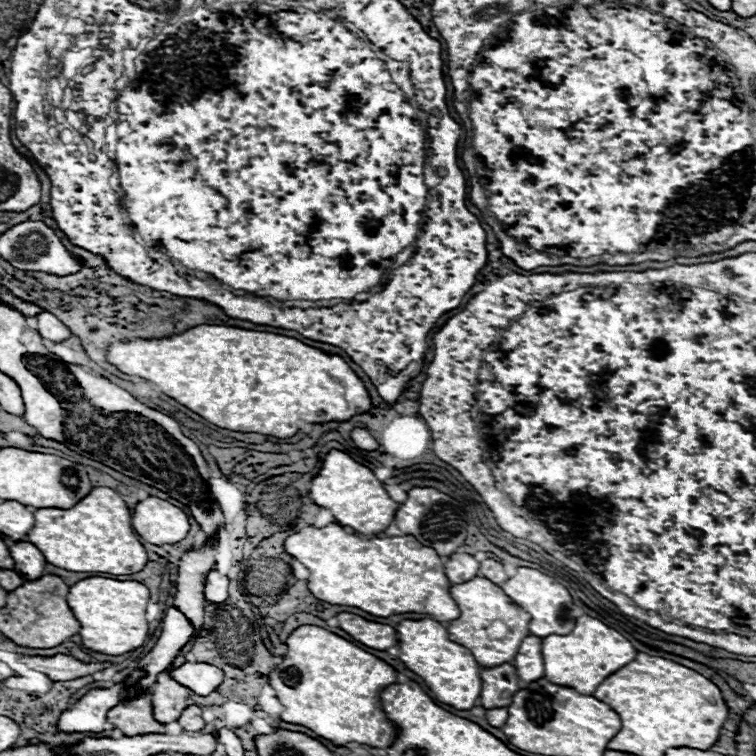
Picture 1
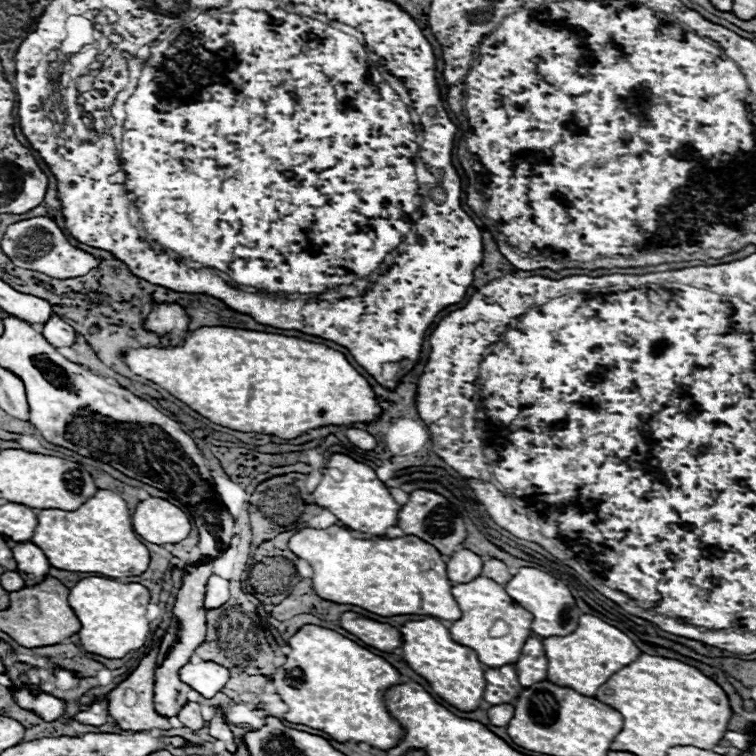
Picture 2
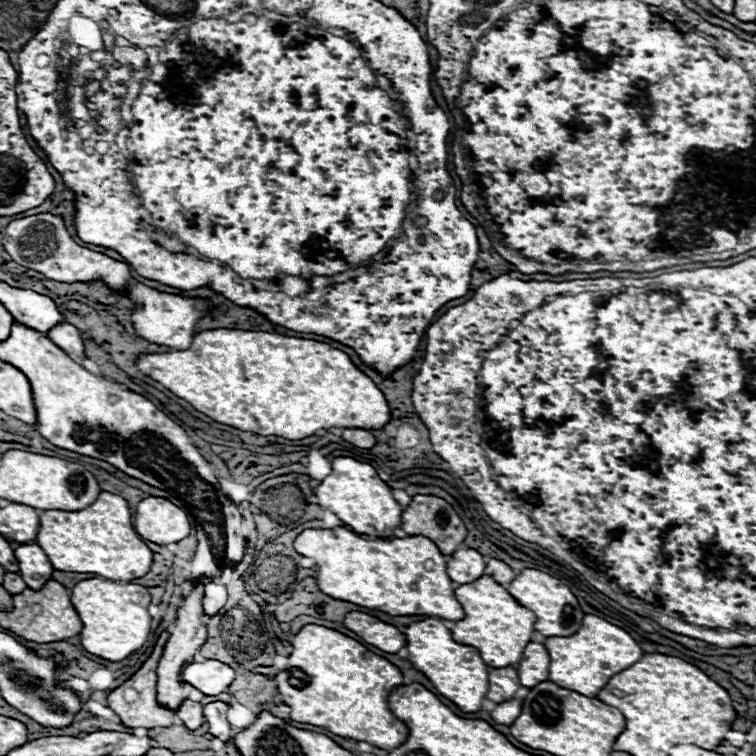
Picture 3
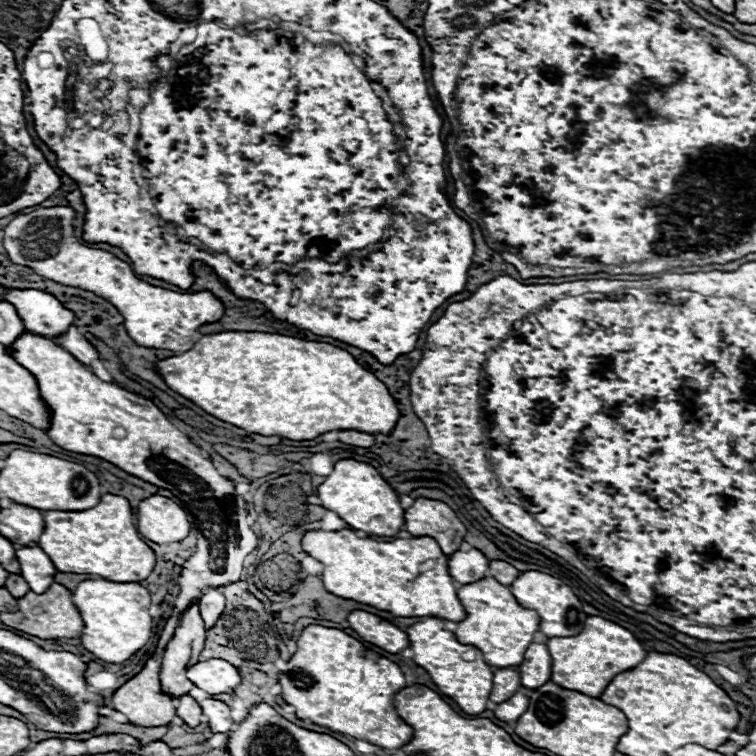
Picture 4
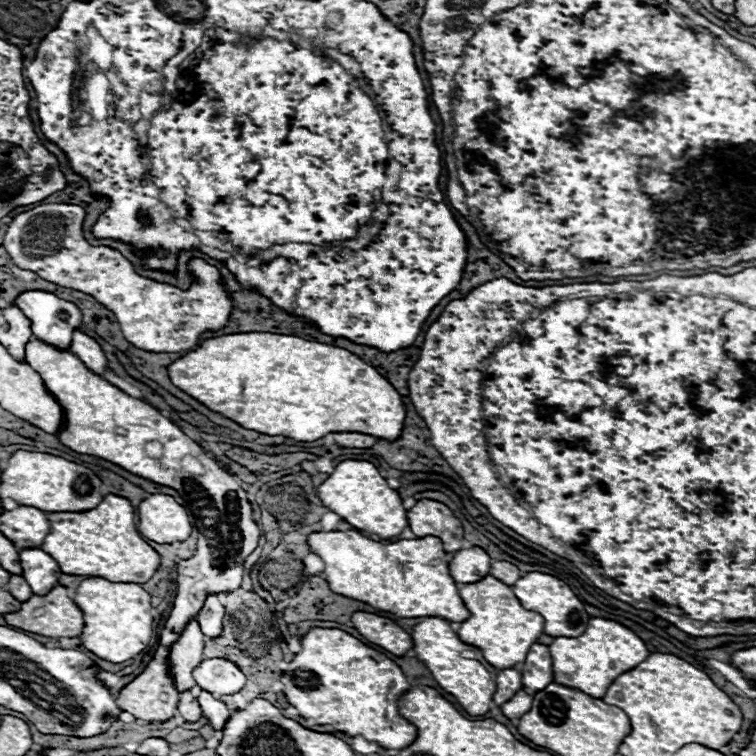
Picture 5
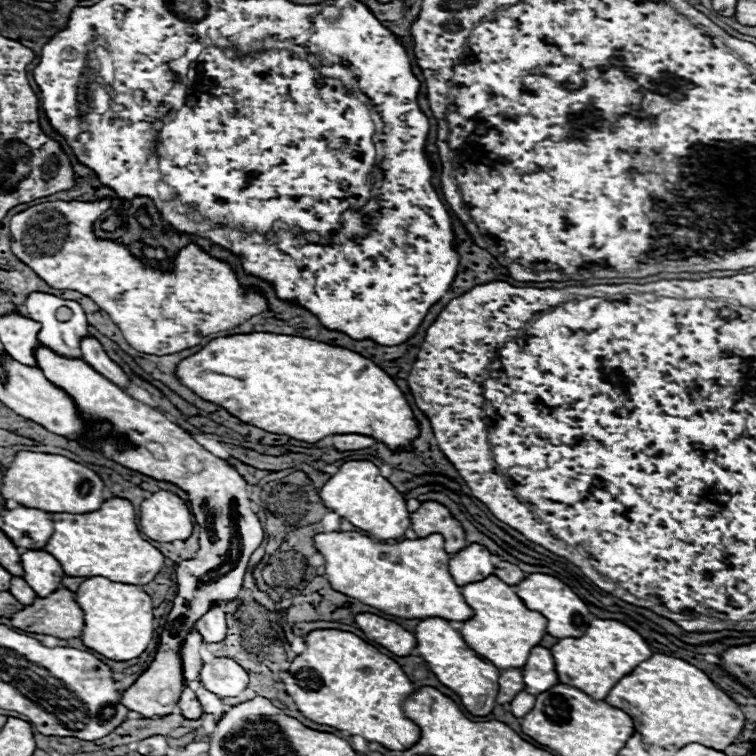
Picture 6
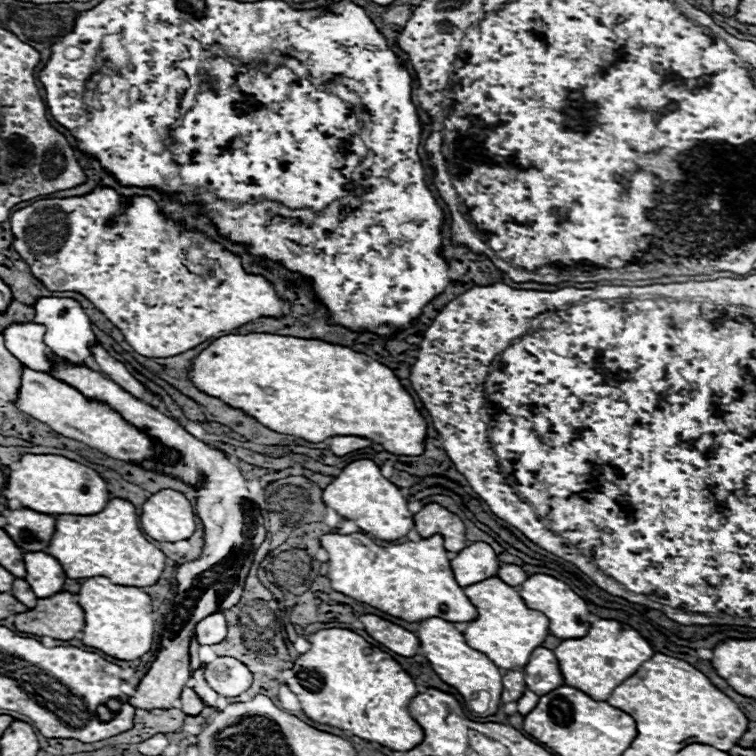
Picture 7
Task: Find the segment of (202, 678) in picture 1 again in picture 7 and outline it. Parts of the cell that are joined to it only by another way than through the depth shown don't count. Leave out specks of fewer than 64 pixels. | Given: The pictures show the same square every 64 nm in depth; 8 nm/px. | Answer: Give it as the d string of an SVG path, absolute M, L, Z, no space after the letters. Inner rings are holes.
M220 656L206 664L204 678L220 696L240 696L252 684L252 672L240 660L230 656Z

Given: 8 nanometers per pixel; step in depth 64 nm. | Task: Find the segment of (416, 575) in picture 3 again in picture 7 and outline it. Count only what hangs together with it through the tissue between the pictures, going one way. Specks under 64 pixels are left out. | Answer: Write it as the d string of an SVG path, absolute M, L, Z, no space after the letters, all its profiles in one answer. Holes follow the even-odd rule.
M328 532L320 536L320 546L328 552L328 580L336 592L344 592L354 600L408 622L434 616L448 622L468 622L476 618L476 608L454 580L450 558L440 534L418 542L380 544L360 532Z

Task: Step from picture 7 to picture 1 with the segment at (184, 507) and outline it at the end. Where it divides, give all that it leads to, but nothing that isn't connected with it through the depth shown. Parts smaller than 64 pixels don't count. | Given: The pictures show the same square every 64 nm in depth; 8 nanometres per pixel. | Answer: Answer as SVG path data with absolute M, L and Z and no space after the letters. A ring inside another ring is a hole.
M150 496L136 504L132 514L132 528L146 542L162 546L184 540L190 530L190 522L180 508Z

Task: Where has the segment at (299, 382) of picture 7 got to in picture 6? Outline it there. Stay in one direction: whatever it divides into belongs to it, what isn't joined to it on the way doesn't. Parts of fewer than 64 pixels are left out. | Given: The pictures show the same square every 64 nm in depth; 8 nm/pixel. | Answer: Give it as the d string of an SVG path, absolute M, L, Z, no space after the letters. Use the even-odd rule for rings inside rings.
M270 332L220 336L210 340L200 352L180 360L176 376L186 388L196 392L196 396L224 408L244 424L252 424L272 434L286 434L304 442L318 442L330 434L356 432L372 436L374 440L396 450L400 446L410 448L410 442L418 436L412 408L394 380L372 360L342 346Z

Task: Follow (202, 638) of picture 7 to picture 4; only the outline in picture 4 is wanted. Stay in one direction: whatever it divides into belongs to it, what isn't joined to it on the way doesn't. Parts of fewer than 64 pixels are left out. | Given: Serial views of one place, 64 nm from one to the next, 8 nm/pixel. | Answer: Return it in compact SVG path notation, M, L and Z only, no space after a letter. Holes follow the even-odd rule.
M208 588L204 592L204 596L200 598L200 614L202 614L202 620L206 624L206 630L220 618L222 610L224 610L224 594L222 594L222 588Z

